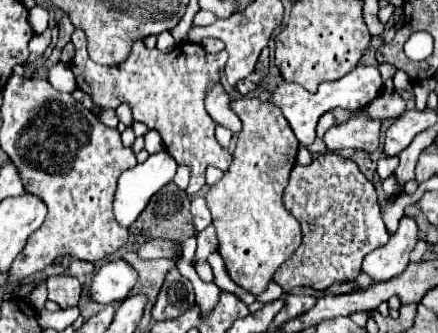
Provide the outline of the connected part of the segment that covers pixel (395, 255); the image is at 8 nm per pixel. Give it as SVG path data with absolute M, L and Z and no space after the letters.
M402 217L398 231L390 235L390 241L380 249L370 251L366 259L362 259L362 273L366 273L374 283L396 277L406 269L408 255L416 245L416 237L418 225L414 223L414 219Z

